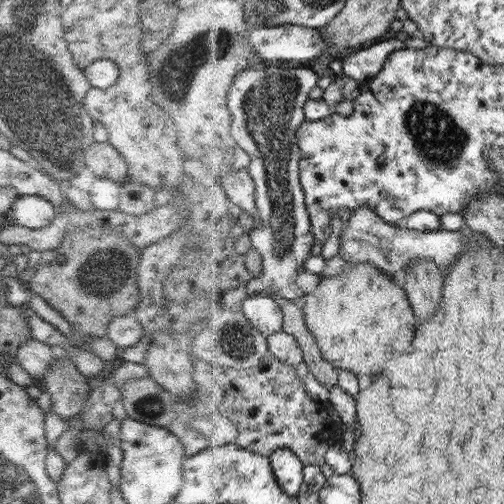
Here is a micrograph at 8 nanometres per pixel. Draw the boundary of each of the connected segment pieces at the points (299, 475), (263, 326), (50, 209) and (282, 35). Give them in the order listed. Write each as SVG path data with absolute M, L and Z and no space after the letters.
M282 448L271 456L279 483L290 496L299 496L305 481L305 464L296 452Z
M252 294L236 300L254 326L269 338L284 330L284 310L278 300L268 294Z
M19 195L12 204L12 219L20 227L39 229L51 225L57 210L48 200L37 195Z
M287 21L282 26L252 26L250 45L265 60L295 60L308 64L328 52L324 29L303 27Z

